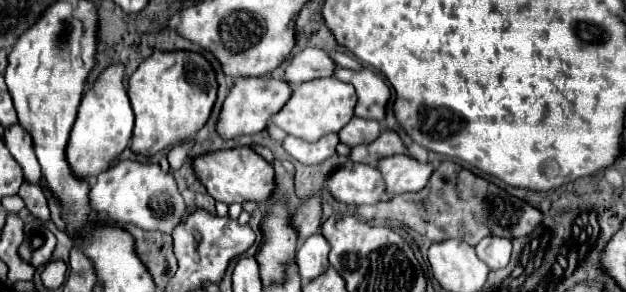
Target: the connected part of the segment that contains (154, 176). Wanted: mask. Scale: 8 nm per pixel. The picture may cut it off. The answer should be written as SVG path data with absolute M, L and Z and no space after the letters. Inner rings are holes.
M117 160L115 166L109 166L109 170L95 178L89 200L97 212L107 214L107 218L115 222L127 222L143 230L159 230L165 234L171 234L187 214L187 204L177 190L173 174L163 172L157 162Z

